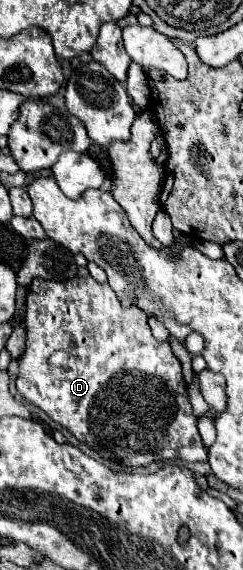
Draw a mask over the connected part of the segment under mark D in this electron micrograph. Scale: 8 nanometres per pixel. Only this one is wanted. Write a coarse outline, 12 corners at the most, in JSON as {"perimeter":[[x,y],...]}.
{"perimeter":[[91,277],[28,287],[17,391],[119,465],[207,461],[181,363]]}

